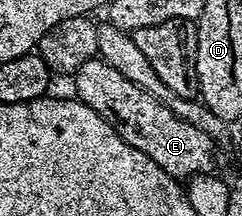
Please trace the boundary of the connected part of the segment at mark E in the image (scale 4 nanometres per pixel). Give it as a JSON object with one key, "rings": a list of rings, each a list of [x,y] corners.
{"rings":[[[101,57],[84,61],[84,65],[80,65],[80,69],[74,71],[72,82],[78,90],[75,91],[77,98],[81,99],[84,105],[96,109],[96,113],[100,113],[100,117],[104,117],[104,121],[108,121],[108,125],[112,125],[116,133],[120,133],[120,137],[124,137],[124,141],[132,145],[132,149],[140,149],[140,153],[148,153],[148,157],[152,157],[152,161],[156,161],[156,165],[160,165],[160,169],[164,169],[164,173],[168,173],[173,179],[186,181],[211,170],[210,166],[214,163],[214,139],[206,132],[207,128],[197,127],[176,117],[172,109],[168,109],[159,99],[152,97],[152,93],[140,89],[136,81],[128,81],[124,73],[112,69],[112,65],[108,65]]]}

